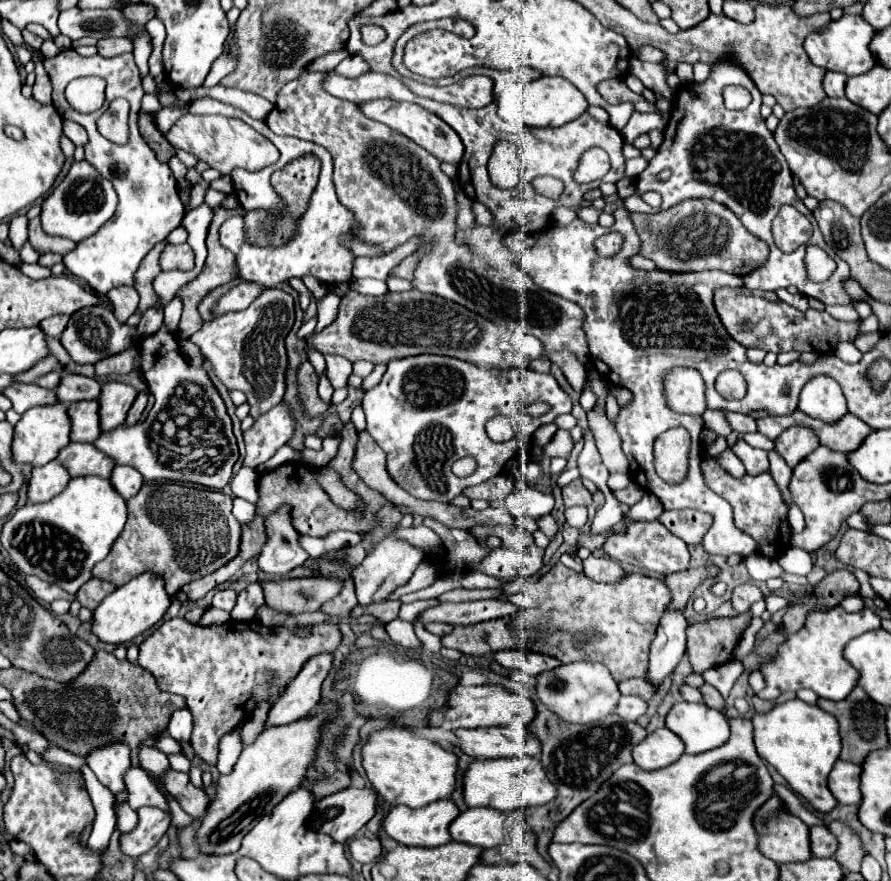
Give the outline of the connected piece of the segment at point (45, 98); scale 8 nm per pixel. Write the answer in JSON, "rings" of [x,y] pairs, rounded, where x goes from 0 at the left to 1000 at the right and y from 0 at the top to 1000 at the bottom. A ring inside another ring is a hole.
{"rings":[[[36,62],[36,69],[39,74],[39,94],[37,96],[37,110],[47,118],[58,117],[58,95],[48,74],[48,67]],[[39,68],[43,68],[39,70]]]}

